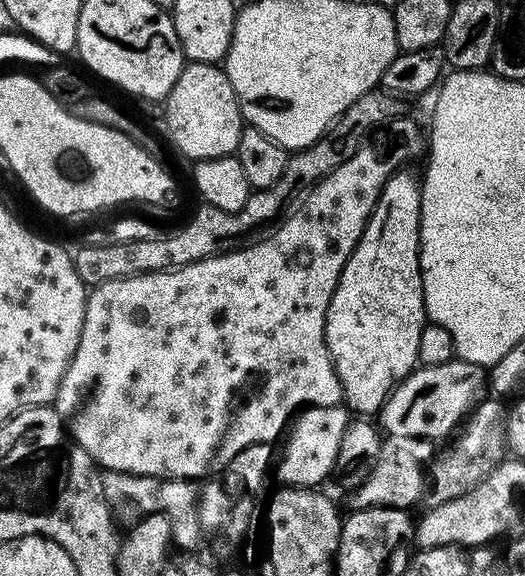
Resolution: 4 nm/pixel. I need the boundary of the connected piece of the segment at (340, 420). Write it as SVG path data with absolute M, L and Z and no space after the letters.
M342 405L313 407L301 412L286 437L280 482L310 489L321 486L320 483L340 469L349 468L359 456L359 428L351 424L350 418L351 411Z

